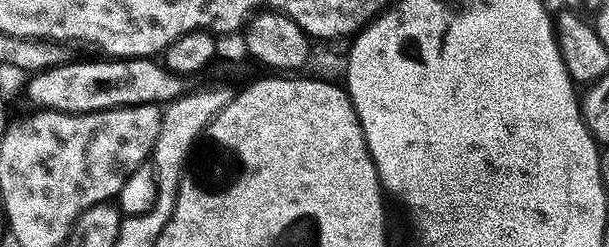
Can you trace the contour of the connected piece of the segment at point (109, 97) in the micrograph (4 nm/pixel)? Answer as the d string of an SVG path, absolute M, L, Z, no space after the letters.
M109 57L101 60L103 63L77 63L71 61L63 67L53 67L50 71L35 74L34 79L27 89L26 95L35 104L35 108L43 111L59 111L69 115L87 115L88 113L100 113L112 109L124 109L125 107L143 107L144 105L169 105L187 94L187 80L183 76L176 75L161 62L154 59L112 59Z

